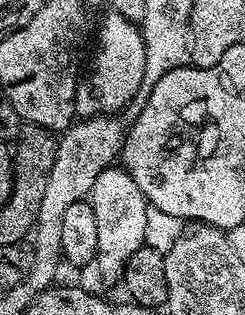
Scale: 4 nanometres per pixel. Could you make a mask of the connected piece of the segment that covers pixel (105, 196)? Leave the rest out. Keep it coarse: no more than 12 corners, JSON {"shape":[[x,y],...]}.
{"shape":[[118,165],[95,177],[94,267],[117,282],[149,206]]}

